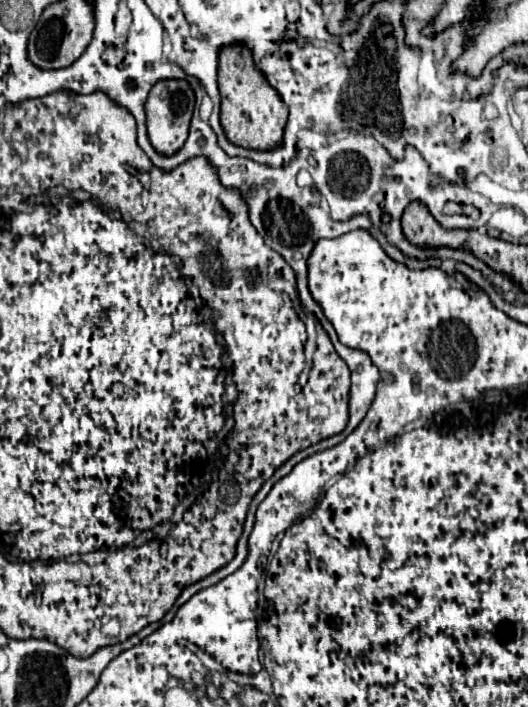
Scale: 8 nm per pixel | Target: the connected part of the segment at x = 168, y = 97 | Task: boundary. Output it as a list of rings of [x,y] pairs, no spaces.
[[[162,79],[150,89],[146,101],[146,127],[148,137],[158,153],[172,155],[184,145],[188,137],[192,109],[194,109],[194,91],[186,79]]]

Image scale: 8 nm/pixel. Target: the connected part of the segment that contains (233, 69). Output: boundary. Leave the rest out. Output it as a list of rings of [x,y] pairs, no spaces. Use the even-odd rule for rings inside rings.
[[[234,43],[220,49],[218,85],[222,97],[222,127],[232,143],[248,149],[274,149],[280,145],[288,107],[280,99],[278,91],[266,81],[264,73],[254,65],[252,51],[246,45]]]

